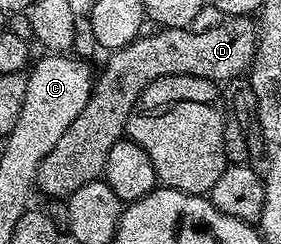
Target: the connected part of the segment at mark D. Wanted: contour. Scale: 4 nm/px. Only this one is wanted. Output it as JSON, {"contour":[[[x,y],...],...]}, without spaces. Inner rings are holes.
{"contour":[[[229,16],[218,26],[197,29],[161,28],[156,31],[158,34],[146,33],[106,57],[109,59],[96,75],[87,108],[75,116],[75,124],[59,136],[55,148],[39,168],[35,186],[40,193],[41,190],[45,193],[46,199],[67,200],[79,192],[83,184],[91,184],[104,175],[107,156],[111,156],[111,148],[122,141],[131,108],[142,92],[164,74],[194,74],[203,80],[224,84],[232,78],[242,77],[252,67],[259,41],[259,26],[252,17]]]}

